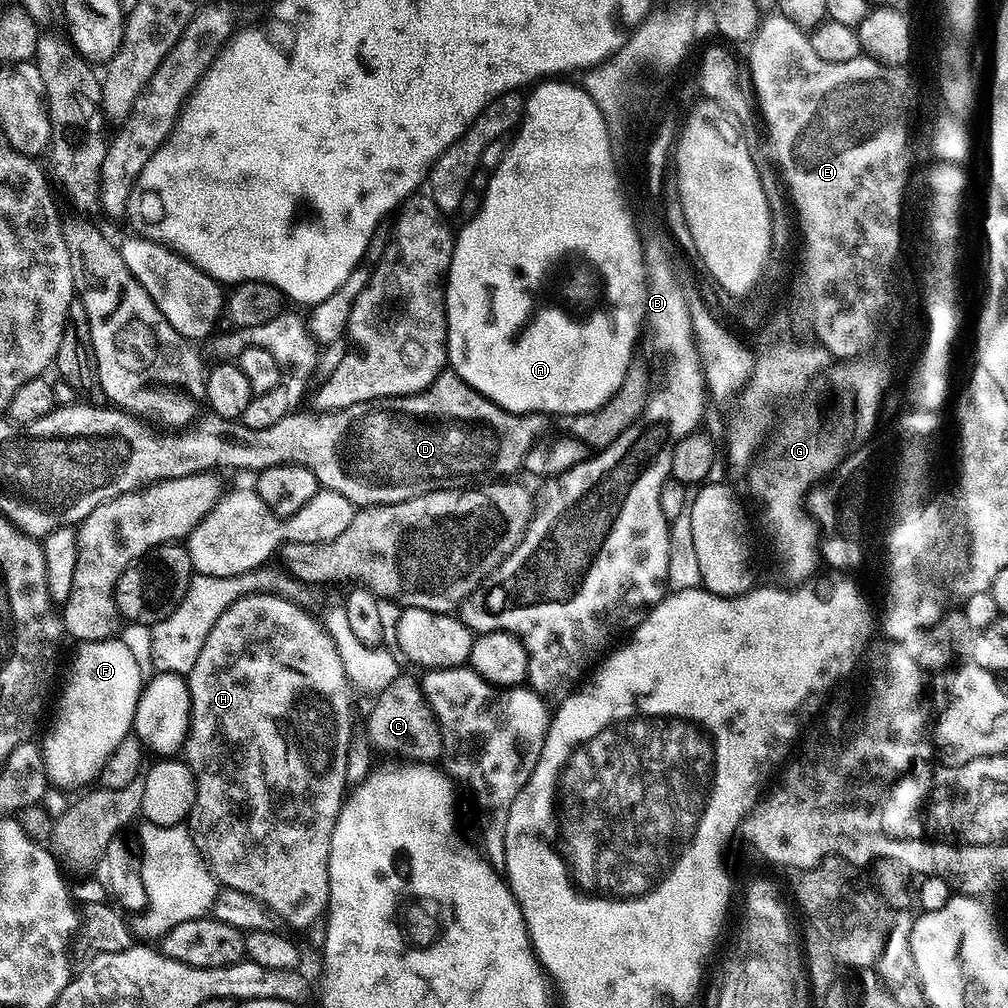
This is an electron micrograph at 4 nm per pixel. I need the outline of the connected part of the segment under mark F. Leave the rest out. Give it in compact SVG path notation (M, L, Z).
M120 638L111 640L85 640L75 645L72 665L68 668L68 677L64 680L64 689L60 692L60 701L56 704L56 717L48 728L42 741L45 770L53 785L61 784L72 788L75 784L91 785L99 777L106 758L114 754L118 742L133 731L135 712L141 689L146 679L139 674L138 665L130 654L129 647Z

